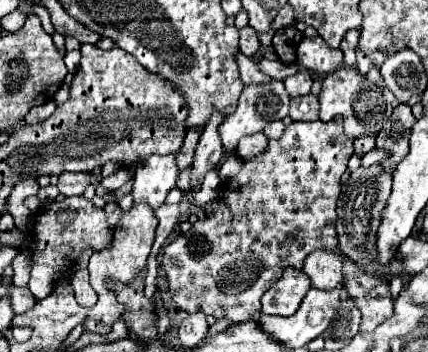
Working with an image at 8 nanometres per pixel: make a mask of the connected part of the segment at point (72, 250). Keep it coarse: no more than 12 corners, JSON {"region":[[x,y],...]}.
{"region":[[84,197],[44,203],[32,227],[34,297],[84,251],[106,249],[106,213]]}

